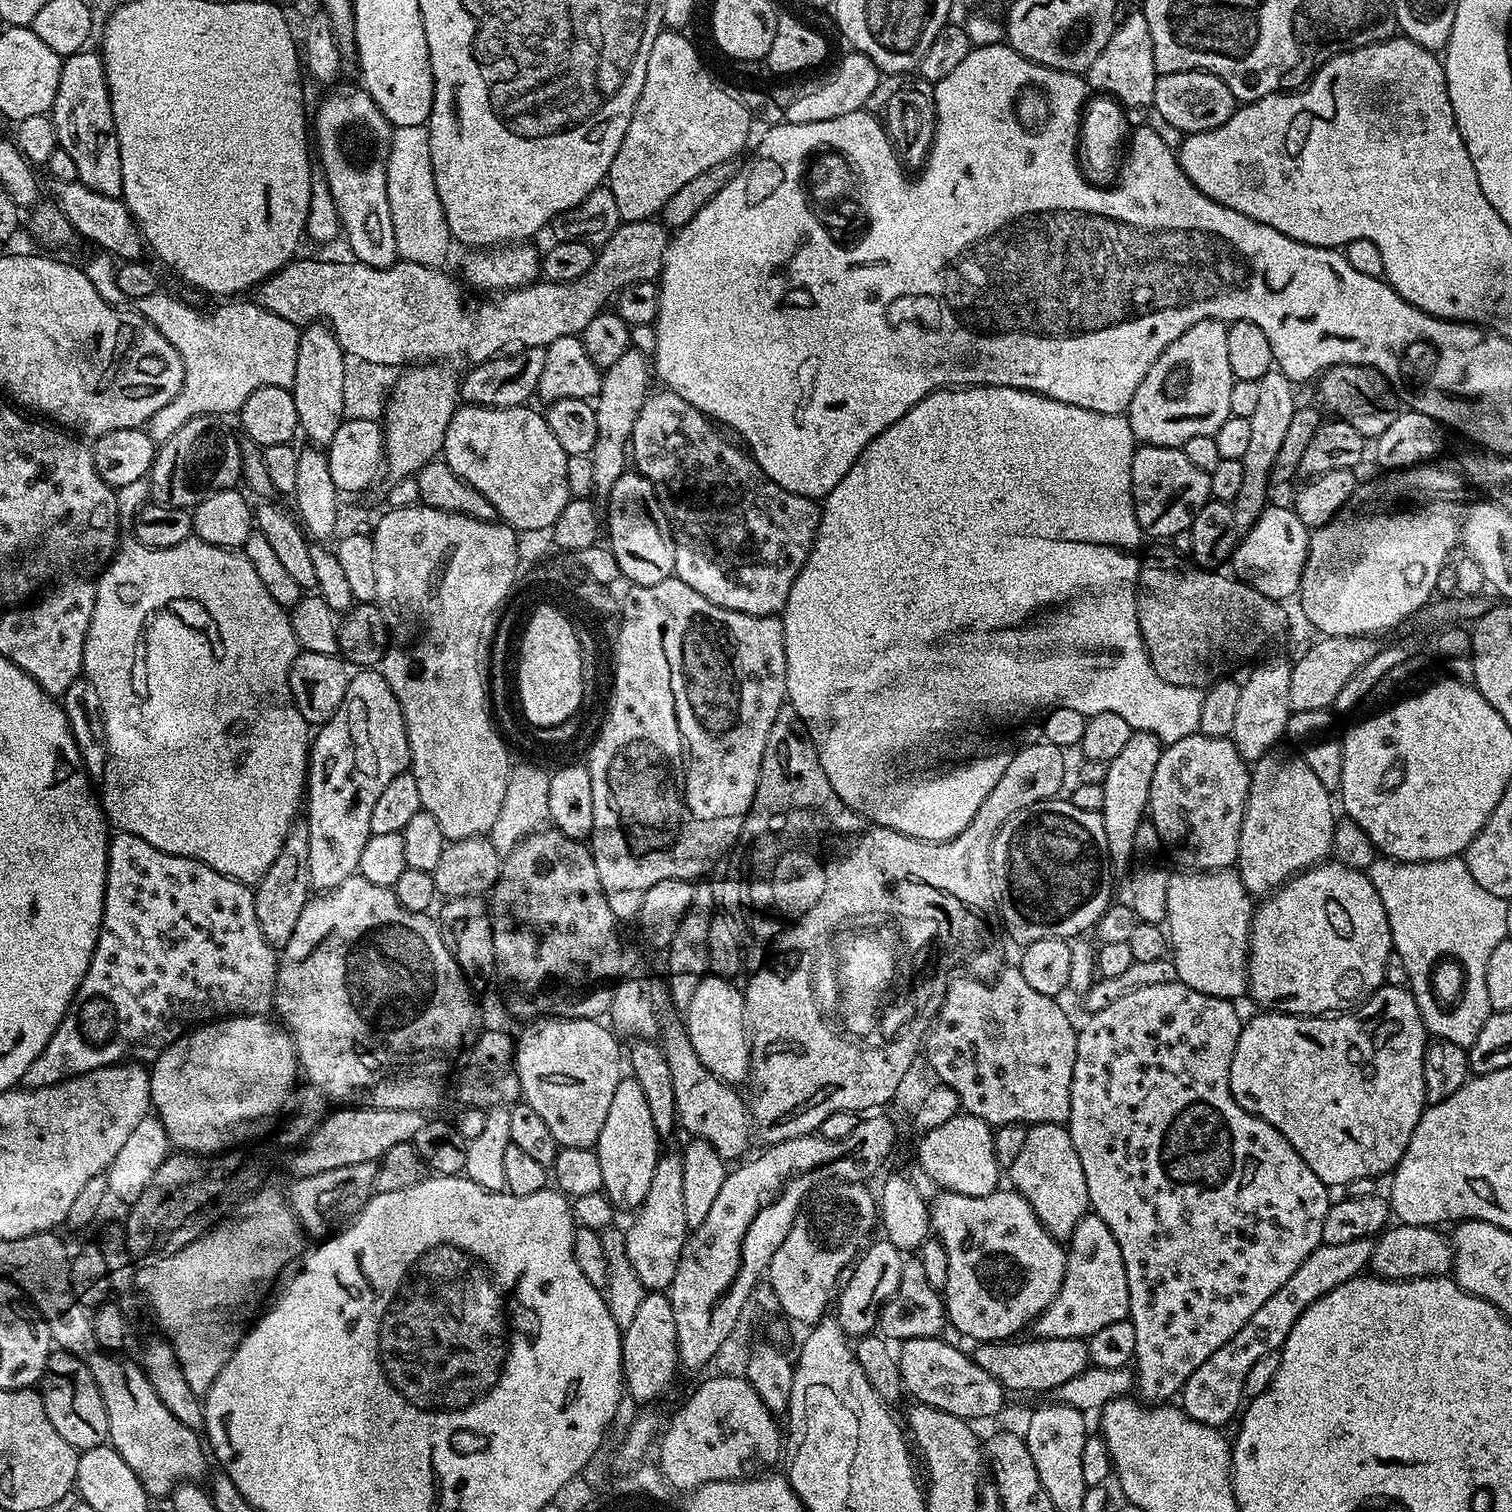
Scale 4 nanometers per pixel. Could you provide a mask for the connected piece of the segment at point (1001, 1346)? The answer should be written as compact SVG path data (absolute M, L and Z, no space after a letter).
M1031 1338L1020 1341L985 1341L975 1348L974 1361L993 1376L1007 1391L1055 1393L1062 1382L1078 1378L1078 1374L1090 1367L1088 1345L1078 1338Z

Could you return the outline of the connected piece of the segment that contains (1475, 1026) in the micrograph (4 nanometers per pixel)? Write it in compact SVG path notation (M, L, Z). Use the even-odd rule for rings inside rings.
M1460 856L1417 864L1402 864L1398 860L1377 858L1366 874L1382 898L1382 906L1390 922L1392 947L1406 965L1407 987L1418 1002L1418 1010L1429 1037L1454 1042L1465 1050L1471 1048L1482 1026L1486 1026L1486 1018L1493 1013L1490 998L1486 994L1486 962L1490 962L1494 946L1506 938L1506 906L1509 901L1498 898L1498 894L1482 890L1482 886L1474 882L1474 874L1470 874ZM1436 952L1456 952L1456 956L1468 964L1468 1000L1464 1000L1456 1012L1440 1012L1440 1008L1432 1008L1432 996L1428 996L1428 964L1432 964L1432 956L1436 956Z

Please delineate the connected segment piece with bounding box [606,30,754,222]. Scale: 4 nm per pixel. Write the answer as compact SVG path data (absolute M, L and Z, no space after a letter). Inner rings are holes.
M661 30L658 38L654 38L650 59L646 62L646 82L642 86L642 94L634 106L630 126L626 126L626 138L622 138L622 146L618 146L618 154L614 154L614 162L610 162L606 186L618 202L618 214L624 222L651 220L663 213L666 202L670 202L670 198L674 198L674 193L686 186L686 182L702 174L702 170L718 166L718 162L736 158L748 140L748 131L754 128L753 118L739 95L731 96L708 73L695 46L684 35L680 30Z

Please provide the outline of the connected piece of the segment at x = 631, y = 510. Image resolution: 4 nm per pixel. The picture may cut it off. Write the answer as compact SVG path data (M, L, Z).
M626 470L612 493L606 498L606 540L618 562L621 577L629 585L654 586L675 573L676 543L672 537L672 522L662 502L656 497L656 488L645 476L635 470Z

